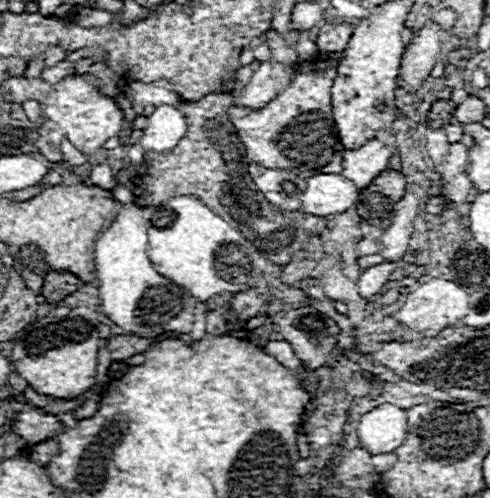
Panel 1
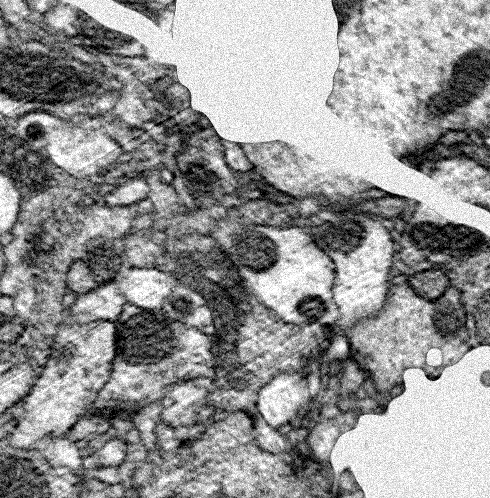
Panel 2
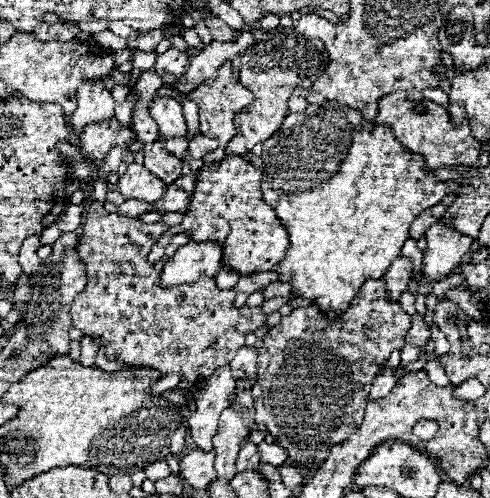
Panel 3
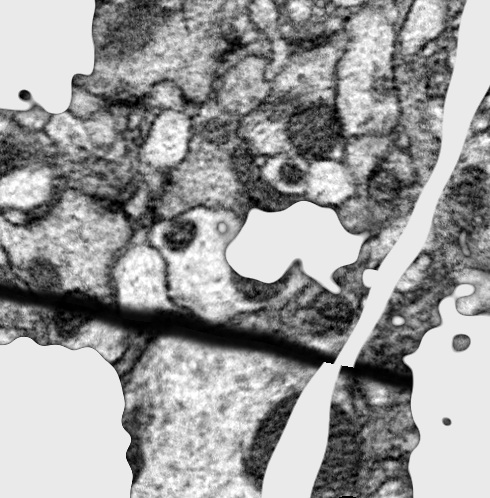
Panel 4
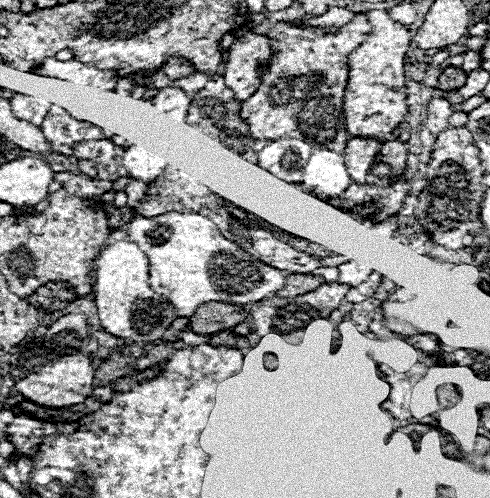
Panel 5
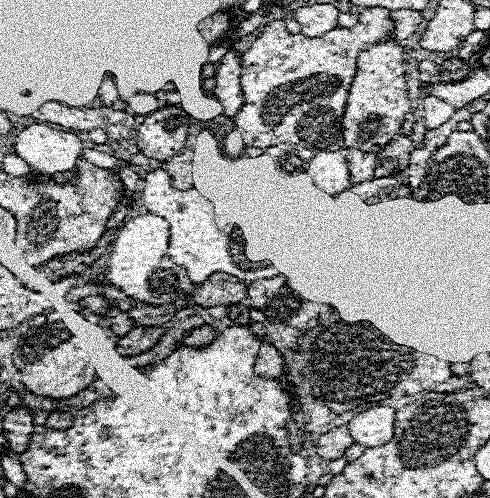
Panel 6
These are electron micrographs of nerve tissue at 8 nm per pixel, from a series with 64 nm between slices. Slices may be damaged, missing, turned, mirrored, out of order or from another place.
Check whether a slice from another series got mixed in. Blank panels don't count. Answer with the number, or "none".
3

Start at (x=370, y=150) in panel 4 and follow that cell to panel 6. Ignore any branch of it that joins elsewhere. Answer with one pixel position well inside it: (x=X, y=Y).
(x=362, y=164)

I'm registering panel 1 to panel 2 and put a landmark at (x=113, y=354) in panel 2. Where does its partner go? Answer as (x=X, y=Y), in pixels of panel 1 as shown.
(x=335, y=116)

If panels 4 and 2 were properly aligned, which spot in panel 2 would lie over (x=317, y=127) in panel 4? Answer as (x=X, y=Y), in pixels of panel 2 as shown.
(x=140, y=339)

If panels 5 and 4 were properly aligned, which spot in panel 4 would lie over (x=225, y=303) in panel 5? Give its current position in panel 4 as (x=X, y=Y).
(x=254, y=313)

